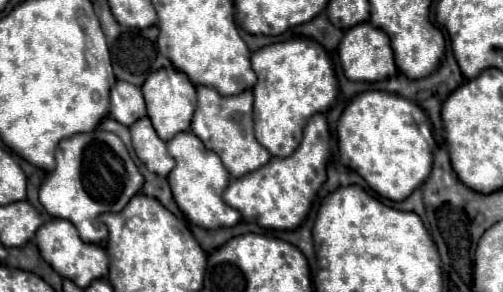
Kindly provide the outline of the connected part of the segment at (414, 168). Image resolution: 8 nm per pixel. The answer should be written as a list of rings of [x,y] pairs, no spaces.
[[[381,90],[357,94],[337,124],[341,164],[355,170],[371,190],[393,202],[405,200],[431,172],[433,136],[427,114],[411,100]]]

